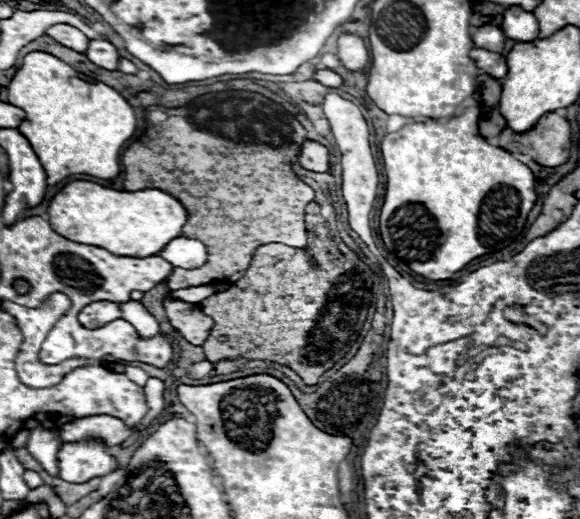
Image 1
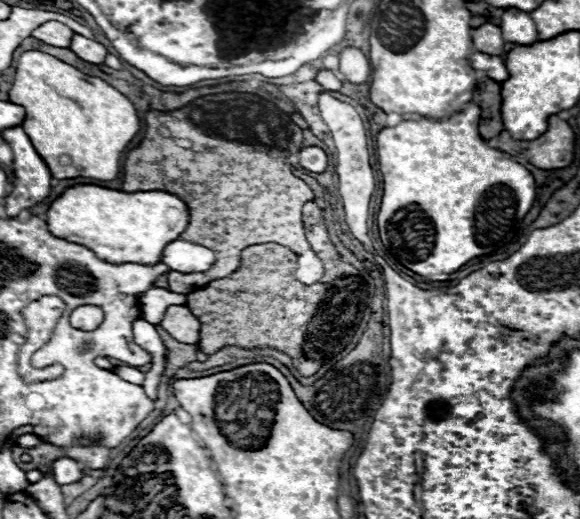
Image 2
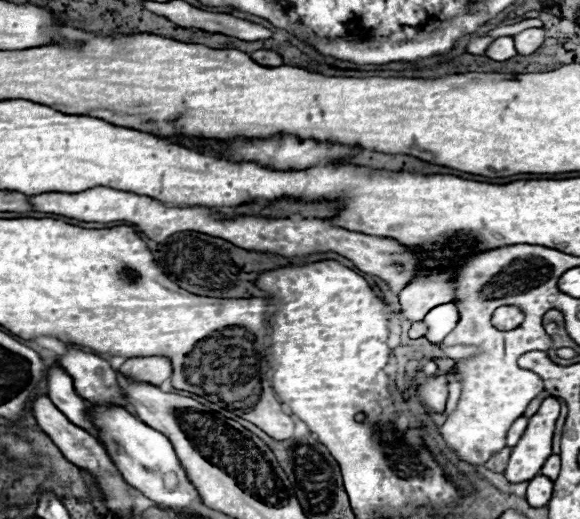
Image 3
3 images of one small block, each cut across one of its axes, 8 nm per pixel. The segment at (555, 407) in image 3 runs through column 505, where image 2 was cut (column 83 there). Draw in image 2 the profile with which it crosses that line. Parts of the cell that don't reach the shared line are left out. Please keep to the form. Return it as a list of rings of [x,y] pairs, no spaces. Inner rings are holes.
[[[60,458],[60,460],[56,460],[52,472],[54,472],[54,480],[56,480],[58,486],[76,482],[78,478],[82,478],[82,476],[86,474],[86,472],[82,472],[82,470],[78,468],[78,464],[76,464],[74,460],[70,460],[70,458]]]

